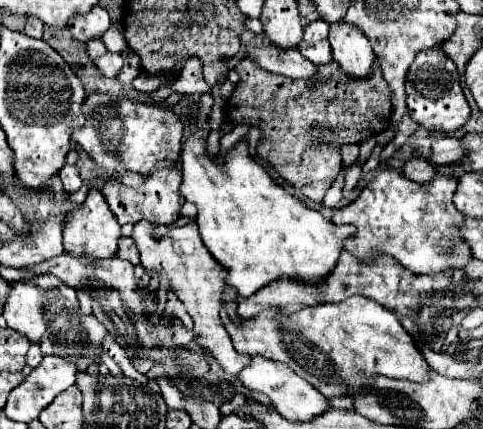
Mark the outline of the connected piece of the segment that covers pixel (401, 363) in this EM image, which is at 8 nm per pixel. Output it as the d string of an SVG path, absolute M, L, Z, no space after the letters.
M352 295L340 303L322 303L304 307L292 315L264 309L254 319L240 319L236 325L226 315L226 303L220 307L220 317L234 349L248 355L264 355L274 361L282 361L314 385L324 397L344 395L344 391L358 389L372 375L386 375L392 379L426 381L428 363L414 349L410 333L400 325L398 317L386 307L362 295Z

